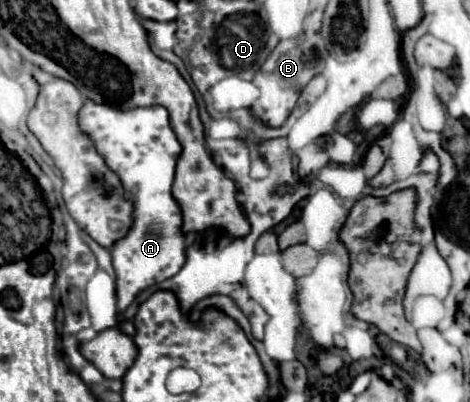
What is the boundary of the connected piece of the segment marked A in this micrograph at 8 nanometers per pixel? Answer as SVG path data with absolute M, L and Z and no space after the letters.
M88 101L80 111L80 125L82 125L82 131L86 131L92 137L92 141L96 143L96 149L106 157L106 165L110 165L110 169L120 173L124 189L126 189L126 197L130 197L134 201L134 227L112 249L112 263L114 263L114 271L116 271L116 295L118 295L118 307L120 307L120 315L122 315L140 291L172 277L182 267L182 261L184 261L182 213L170 193L172 181L174 181L176 159L178 159L182 147L180 147L174 131L170 129L168 111L162 107L122 111L122 109L116 109L110 105L94 105L92 101Z

